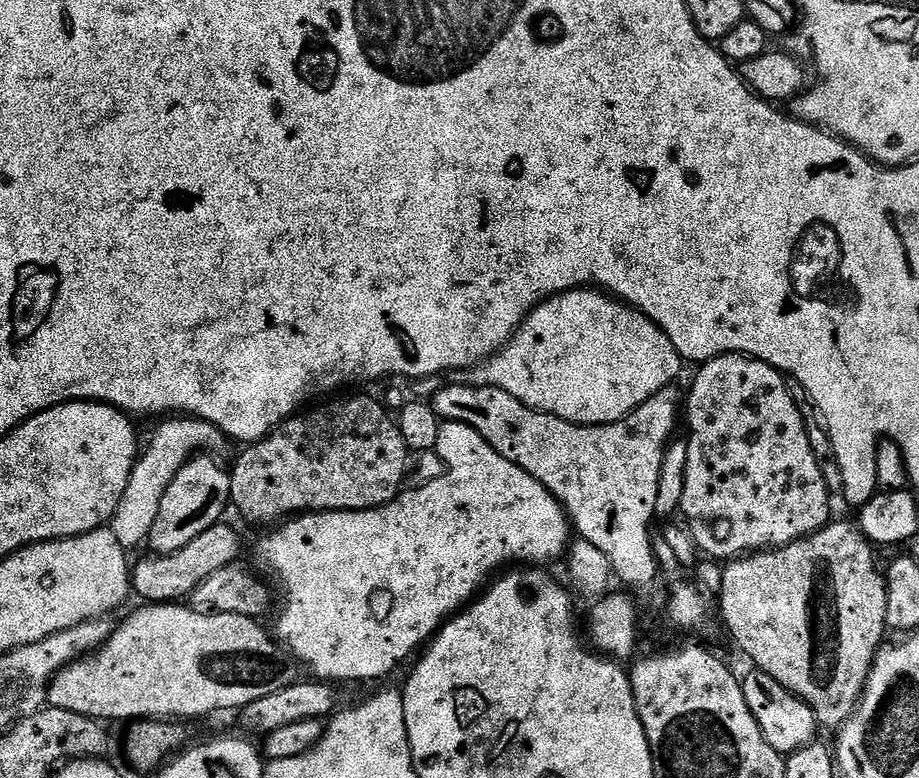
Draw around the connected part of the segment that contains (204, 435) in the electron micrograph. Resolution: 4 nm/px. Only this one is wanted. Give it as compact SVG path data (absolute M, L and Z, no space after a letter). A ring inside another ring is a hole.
M168 418L160 423L162 424L151 434L150 440L145 441L143 452L137 457L135 468L131 472L130 482L119 500L118 509L108 523L111 532L125 550L133 550L132 548L147 541L162 495L191 454L198 451L212 452L216 450L214 448L220 448L226 443L224 433L205 420Z

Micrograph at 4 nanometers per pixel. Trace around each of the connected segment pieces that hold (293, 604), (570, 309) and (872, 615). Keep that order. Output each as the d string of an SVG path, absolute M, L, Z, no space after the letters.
M443 421L436 435L434 451L438 453L445 467L443 474L437 480L421 483L419 485L421 488L412 488L409 492L408 489L401 491L399 496L380 508L367 508L361 512L297 514L277 523L269 531L273 531L269 536L264 536L257 542L257 562L262 567L269 568L276 575L277 582L284 587L284 609L281 610L280 617L276 620L275 639L297 661L300 659L313 672L311 674L313 677L325 682L341 682L340 680L378 680L382 676L388 676L412 651L415 653L443 625L445 620L461 611L489 583L490 577L505 567L504 563L508 563L508 566L515 565L517 562L524 566L544 566L547 560L556 560L559 556L561 559L565 555L570 544L570 521L568 515L564 513L564 507L540 482L530 474L526 474L526 470L502 458L502 454L498 454L498 450L490 447L486 438L478 434L478 430L462 422Z
M592 286L549 296L536 305L512 337L483 365L485 385L506 390L518 402L571 424L613 424L673 383L682 361L678 350L650 318Z
M829 522L817 532L781 548L729 559L722 568L722 582L718 585L720 616L733 642L756 663L753 665L759 671L770 674L774 682L782 682L786 690L815 708L817 721L829 730L839 728L855 708L876 652L885 639L886 586L872 552L873 545L855 523Z

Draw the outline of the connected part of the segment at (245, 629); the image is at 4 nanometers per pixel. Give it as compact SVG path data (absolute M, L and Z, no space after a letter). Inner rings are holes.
M145 603L137 612L132 612L121 624L117 623L112 629L111 636L103 645L91 654L85 654L79 660L73 660L57 676L52 677L48 685L48 704L54 708L70 710L83 716L89 716L101 722L113 722L112 720L124 720L123 722L135 722L141 718L188 718L184 716L208 716L219 708L236 708L242 710L250 702L258 698L266 698L266 694L274 694L286 686L297 683L298 676L292 669L293 661L289 653L274 639L273 633L263 628L259 619L242 614L218 614L217 612L198 612L191 607L182 607L179 603Z

